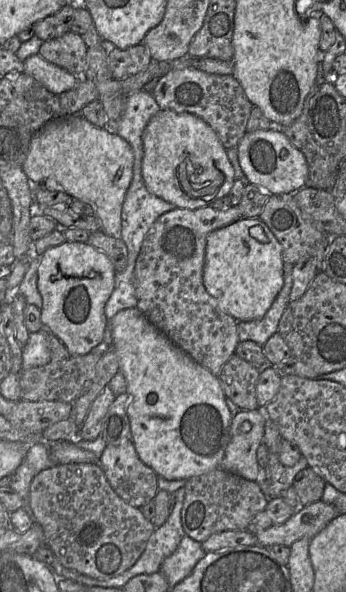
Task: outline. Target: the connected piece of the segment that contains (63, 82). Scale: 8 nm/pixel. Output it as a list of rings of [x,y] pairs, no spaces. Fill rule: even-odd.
[[[38,53],[26,58],[24,73],[56,95],[73,89],[80,81],[78,77],[48,62]]]

